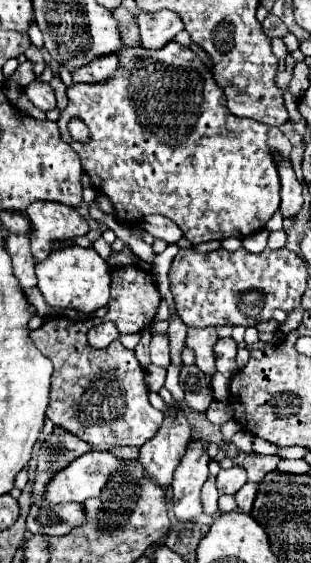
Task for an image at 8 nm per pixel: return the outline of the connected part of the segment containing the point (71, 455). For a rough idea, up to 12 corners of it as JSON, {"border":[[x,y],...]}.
{"border":[[55,427],[41,445],[31,501],[41,503],[53,475],[91,445]]}

